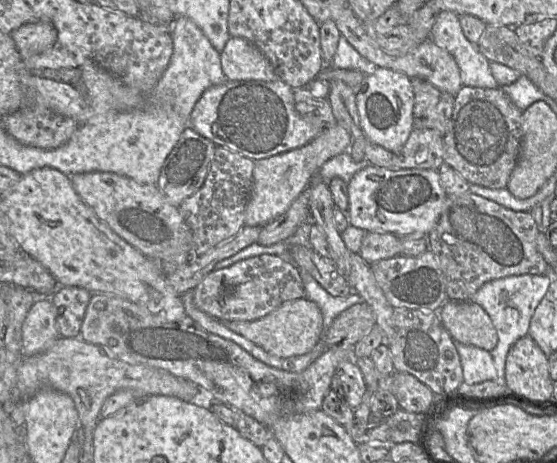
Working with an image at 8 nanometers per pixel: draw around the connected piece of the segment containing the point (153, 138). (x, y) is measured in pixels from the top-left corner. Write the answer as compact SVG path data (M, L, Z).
M179 16L176 18L176 20L173 22L171 26L171 34L172 34L172 39L173 39L173 54L171 56L170 62L164 71L162 77L160 80L157 82L155 87L151 90L149 93L149 102L143 106L142 108L127 111L127 112L119 112L120 115L120 122L123 124L123 128L121 128L121 125L117 124L116 130L119 136L119 142L113 142L110 145L110 148L119 148L119 153L122 152L122 147L123 147L123 161L120 165L120 169L116 169L115 171L112 172L117 172L117 170L120 170L120 173L122 176L129 177L136 182L140 184L147 184L147 185L155 185L157 184L157 181L160 177L160 173L162 170L162 167L171 153L172 149L175 147L177 142L179 141L183 131L187 128L190 127L190 116L192 113L192 110L197 102L197 100L201 97L201 95L210 87L215 86L215 85L220 85L228 81L226 78L225 74L223 73L222 67L221 67L221 59L220 59L220 53L212 46L208 38L204 35L204 33L201 31L201 29L188 17L186 16Z

